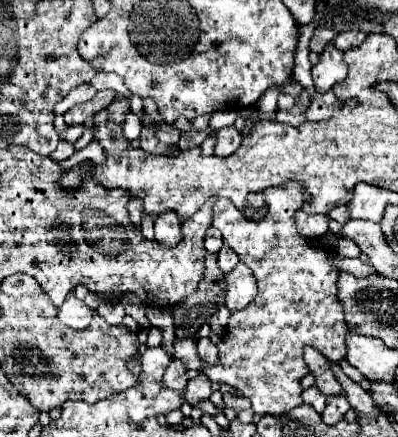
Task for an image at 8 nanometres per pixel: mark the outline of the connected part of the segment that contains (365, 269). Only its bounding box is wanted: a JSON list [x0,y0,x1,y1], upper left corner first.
[334,254,376,278]

